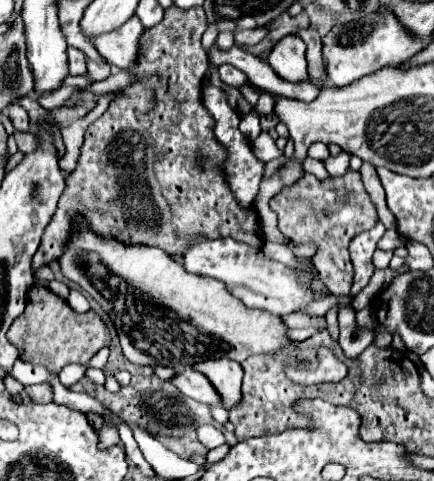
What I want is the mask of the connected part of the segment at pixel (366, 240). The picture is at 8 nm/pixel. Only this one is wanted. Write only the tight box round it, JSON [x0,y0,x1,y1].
[350,222,384,296]

